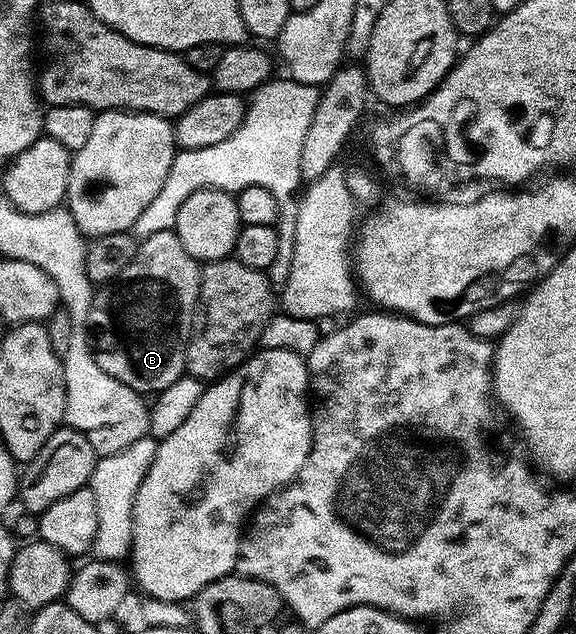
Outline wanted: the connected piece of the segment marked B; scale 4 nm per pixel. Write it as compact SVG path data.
M176 231L160 232L140 241L137 256L110 284L96 293L95 307L89 313L93 356L111 378L123 382L142 394L162 392L185 372L185 351L197 311L197 295L201 289L202 265L179 242Z

